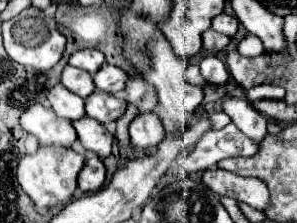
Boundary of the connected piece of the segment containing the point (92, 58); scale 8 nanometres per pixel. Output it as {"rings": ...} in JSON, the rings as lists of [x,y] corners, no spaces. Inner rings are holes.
{"rings":[[[79,50],[69,58],[71,66],[87,70],[89,74],[95,74],[103,62],[105,62],[105,56],[99,50]]]}

